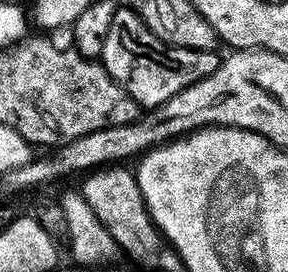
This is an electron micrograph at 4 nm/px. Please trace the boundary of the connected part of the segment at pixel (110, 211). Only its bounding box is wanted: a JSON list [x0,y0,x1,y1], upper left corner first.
[81,165,159,256]

